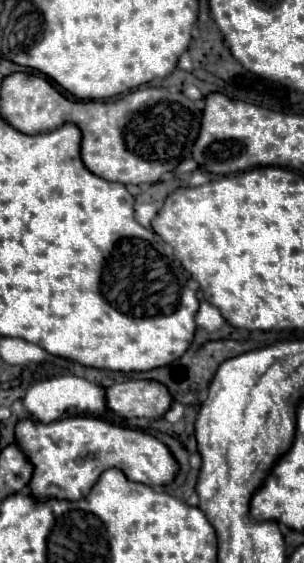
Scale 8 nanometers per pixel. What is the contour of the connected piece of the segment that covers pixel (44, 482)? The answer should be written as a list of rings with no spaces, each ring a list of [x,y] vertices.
[[[68,417],[52,423],[24,419],[16,425],[16,441],[34,463],[30,493],[40,501],[48,497],[68,501],[84,499],[98,477],[110,467],[118,467],[130,481],[150,487],[166,485],[178,473],[172,451],[160,439],[98,417]]]

